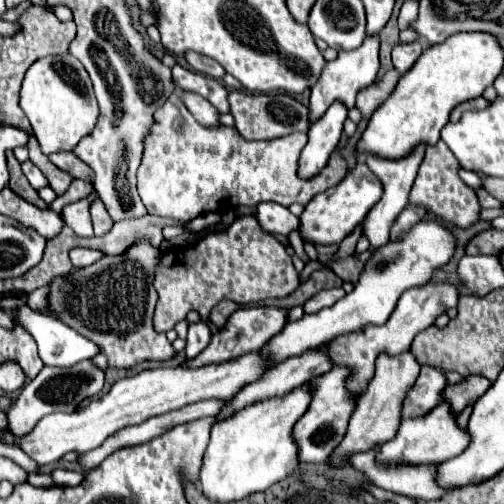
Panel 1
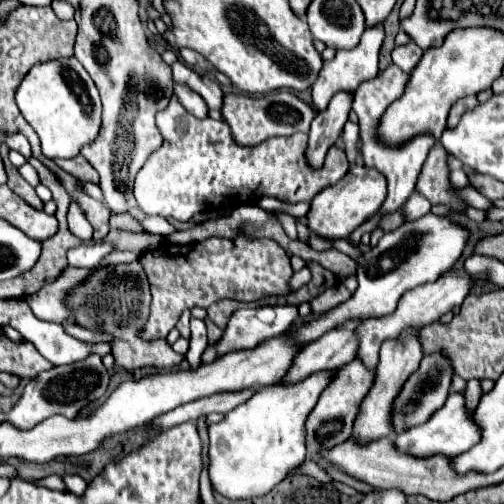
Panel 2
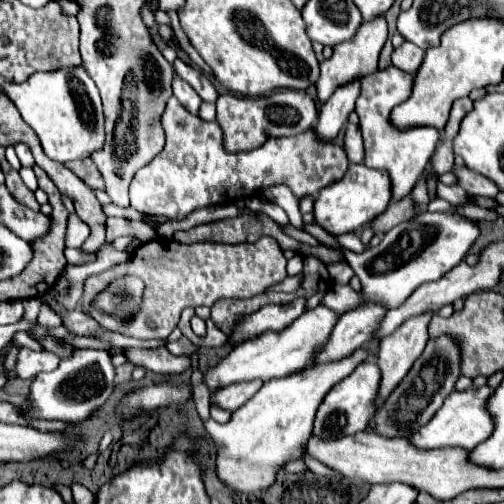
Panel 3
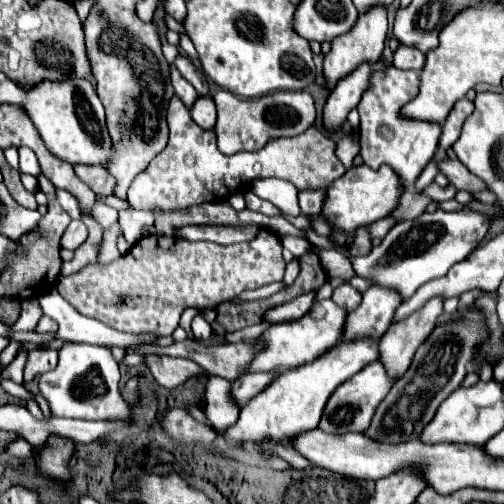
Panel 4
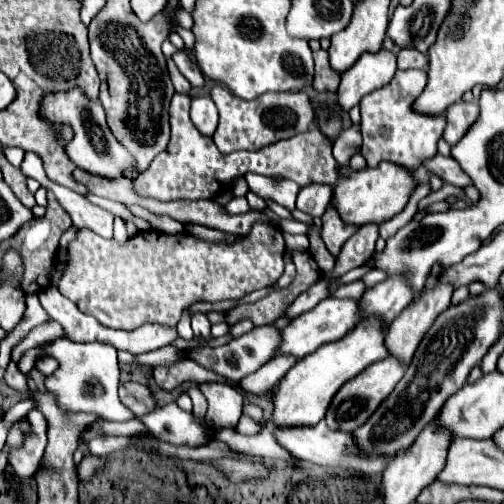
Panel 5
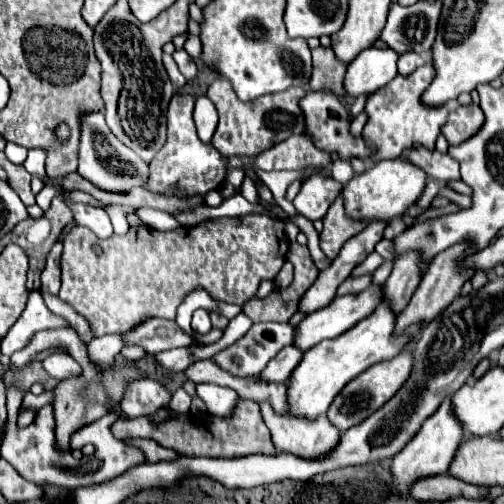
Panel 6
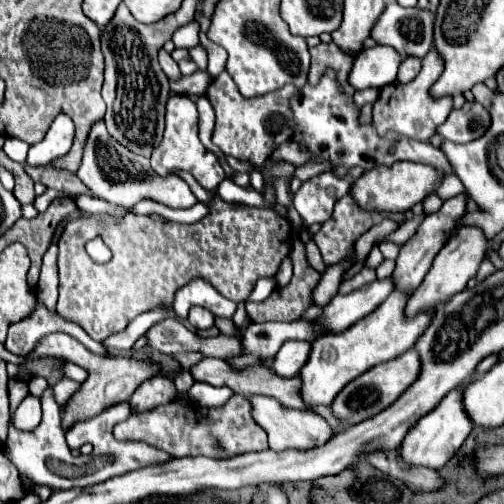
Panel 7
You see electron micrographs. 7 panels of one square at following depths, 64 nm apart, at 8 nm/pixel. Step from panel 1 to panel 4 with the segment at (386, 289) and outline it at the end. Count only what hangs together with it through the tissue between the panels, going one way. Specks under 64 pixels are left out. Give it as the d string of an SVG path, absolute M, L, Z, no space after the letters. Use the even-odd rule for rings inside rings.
M424 212L416 220L404 220L396 224L380 246L374 246L368 256L350 256L346 248L334 244L329 238L312 230L305 231L311 244L342 252L354 266L354 272L364 278L372 278L374 284L394 288L402 298L410 298L428 280L444 276L450 266L464 260L486 236L492 224L492 216L484 212Z

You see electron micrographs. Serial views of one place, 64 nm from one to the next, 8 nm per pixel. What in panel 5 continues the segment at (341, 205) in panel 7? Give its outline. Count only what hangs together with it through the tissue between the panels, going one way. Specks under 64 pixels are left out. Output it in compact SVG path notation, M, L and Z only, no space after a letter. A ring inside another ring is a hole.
M330 204L322 216L322 240L328 248L328 252L337 256L345 242L358 230L354 224L342 224L342 218L338 216L334 204Z

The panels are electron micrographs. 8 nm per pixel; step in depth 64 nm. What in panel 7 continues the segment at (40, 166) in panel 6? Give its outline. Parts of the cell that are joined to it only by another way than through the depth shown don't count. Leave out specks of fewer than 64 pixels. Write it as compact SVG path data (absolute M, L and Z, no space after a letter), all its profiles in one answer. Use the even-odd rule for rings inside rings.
M58 114L54 118L54 126L48 128L44 140L30 146L28 164L30 166L46 166L58 158L64 158L74 140L74 124L66 114Z

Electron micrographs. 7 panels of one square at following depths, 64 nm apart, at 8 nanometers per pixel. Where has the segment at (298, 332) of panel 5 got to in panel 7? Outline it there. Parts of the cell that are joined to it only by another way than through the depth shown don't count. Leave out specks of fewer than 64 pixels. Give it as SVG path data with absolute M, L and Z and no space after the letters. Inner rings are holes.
M388 276L384 280L374 280L372 284L358 288L356 292L336 294L324 308L320 322L328 328L328 332L346 330L360 318L368 316L378 304L382 304L394 288L394 280L392 276Z

